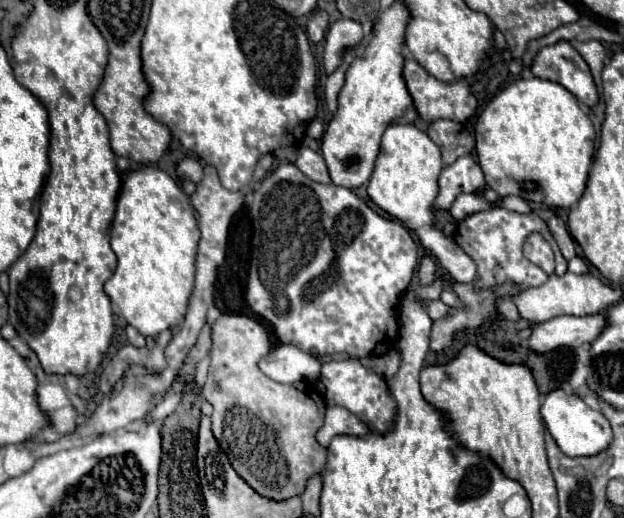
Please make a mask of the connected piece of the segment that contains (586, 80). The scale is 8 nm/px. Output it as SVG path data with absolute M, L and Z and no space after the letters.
M559 41L555 45L543 47L537 53L531 71L539 79L547 79L563 85L587 107L595 107L599 101L589 65L571 47L569 41Z

